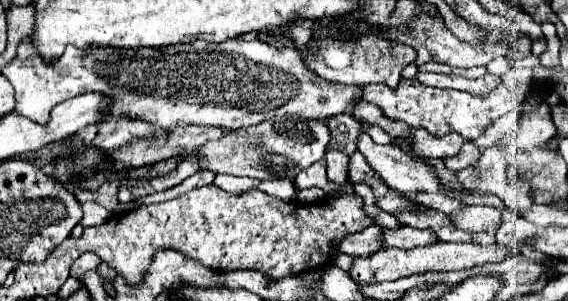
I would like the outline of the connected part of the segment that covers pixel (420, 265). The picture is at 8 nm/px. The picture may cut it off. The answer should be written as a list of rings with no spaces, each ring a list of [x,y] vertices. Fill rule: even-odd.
[[[434,242],[428,246],[416,246],[412,250],[398,250],[398,248],[388,248],[388,250],[378,250],[370,256],[354,256],[352,268],[348,276],[354,282],[364,282],[364,284],[378,284],[378,282],[390,282],[390,280],[400,280],[406,276],[414,274],[424,274],[424,272],[444,272],[444,270],[462,270],[462,268],[472,268],[472,266],[482,266],[488,262],[498,262],[500,258],[508,256],[512,250],[490,244],[490,246],[478,246],[478,244],[456,244],[456,242]]]

